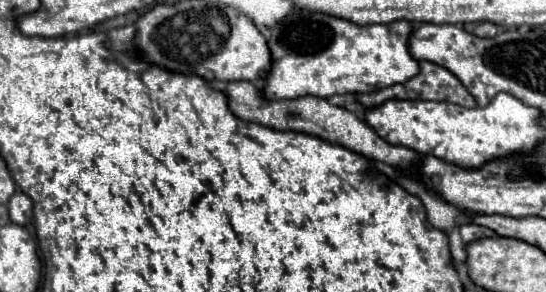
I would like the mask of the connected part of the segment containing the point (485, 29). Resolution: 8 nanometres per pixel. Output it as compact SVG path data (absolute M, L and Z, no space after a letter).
M467 23L465 29L477 37L493 37L497 33L495 23Z

